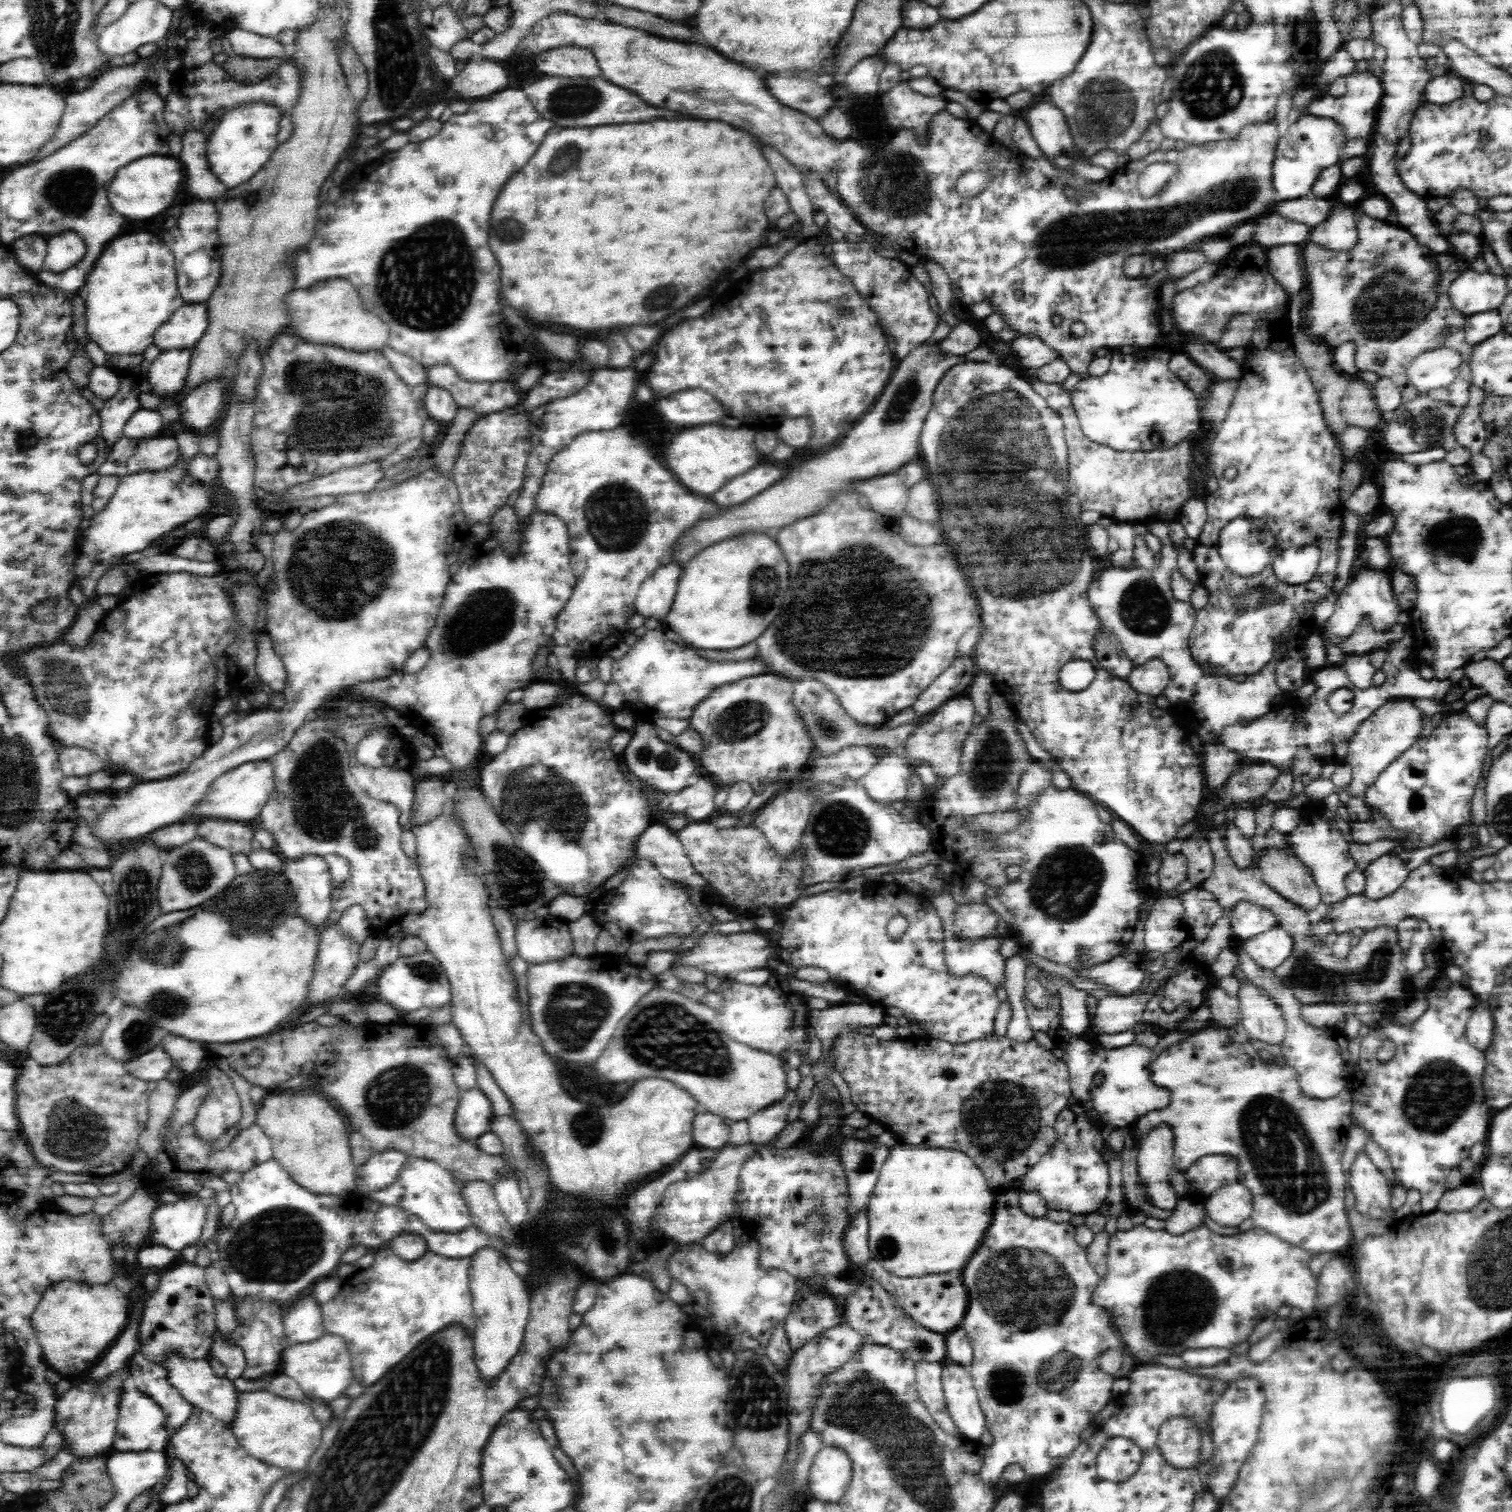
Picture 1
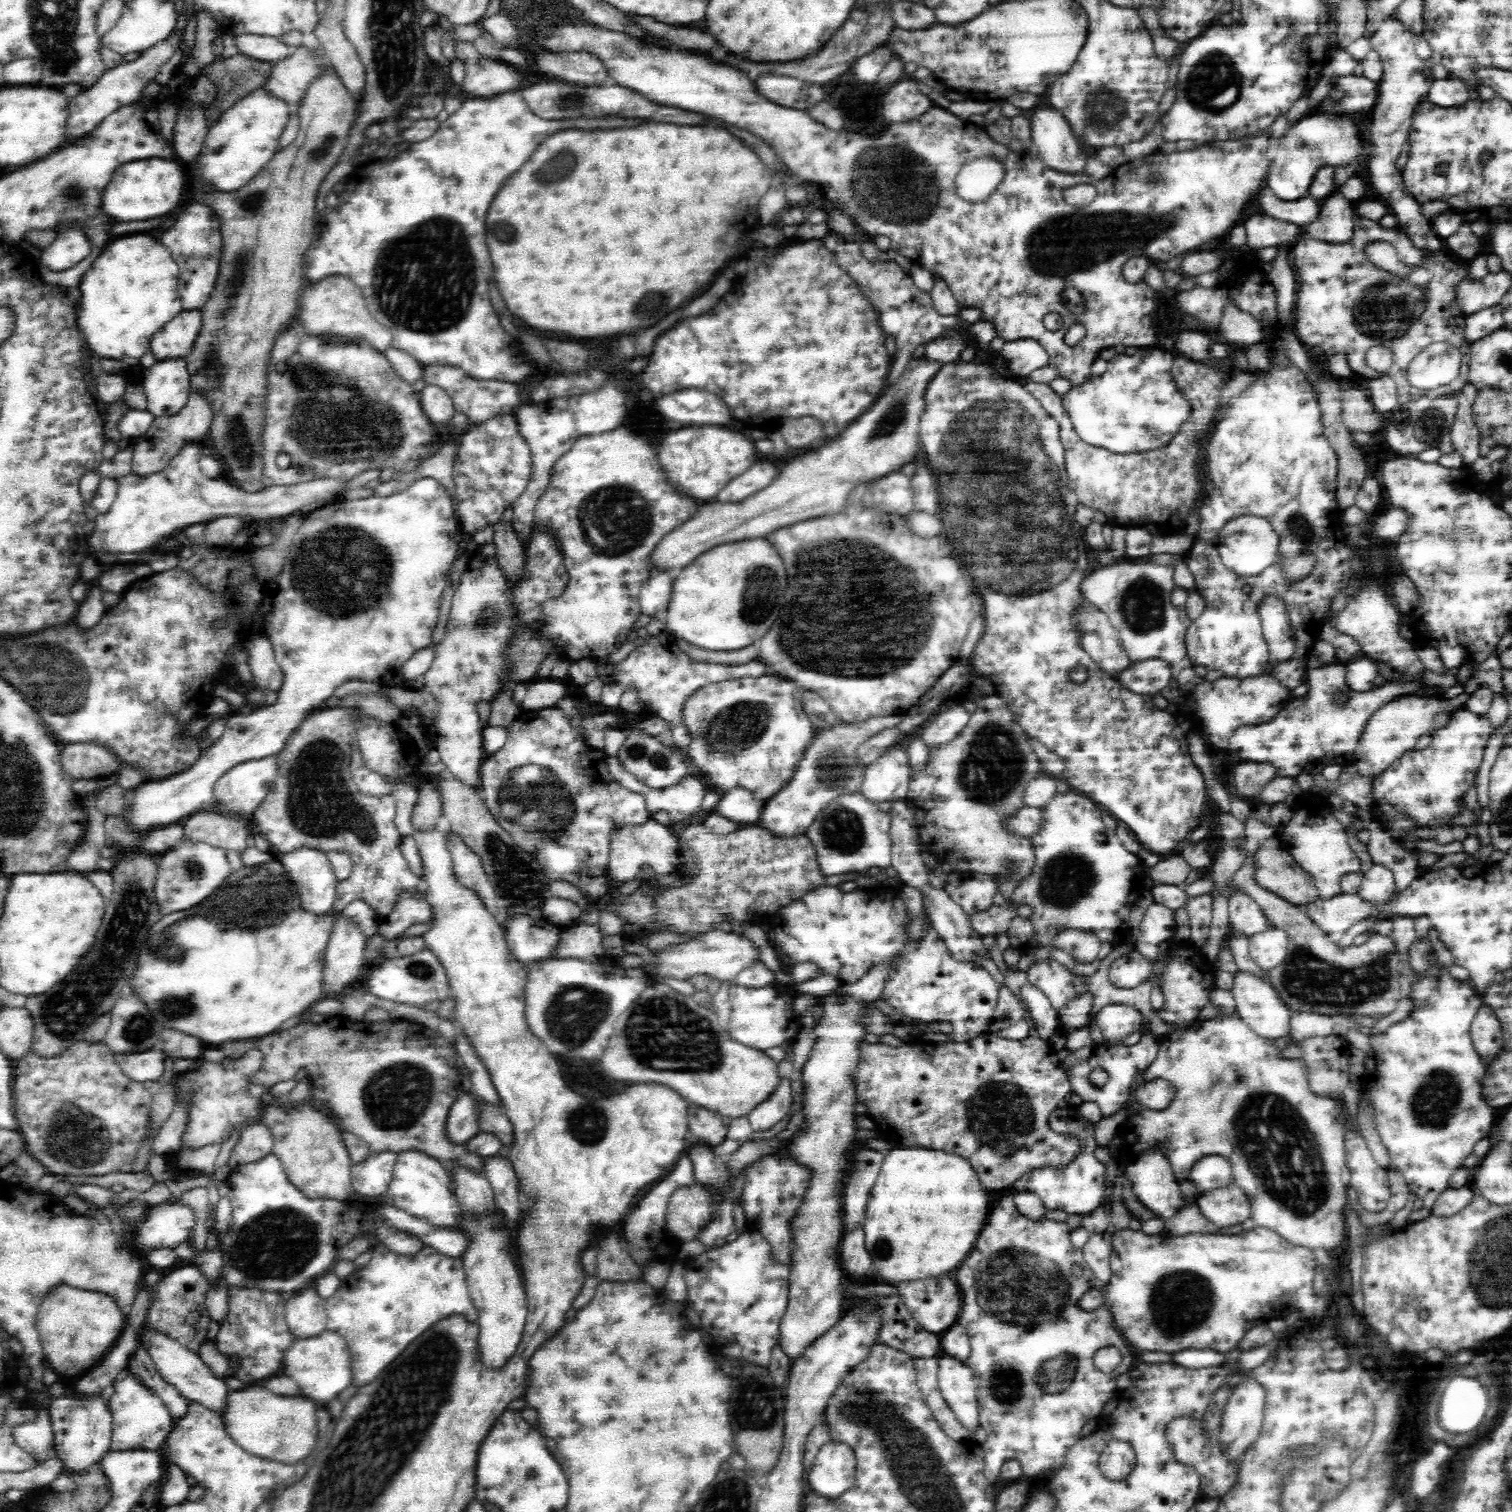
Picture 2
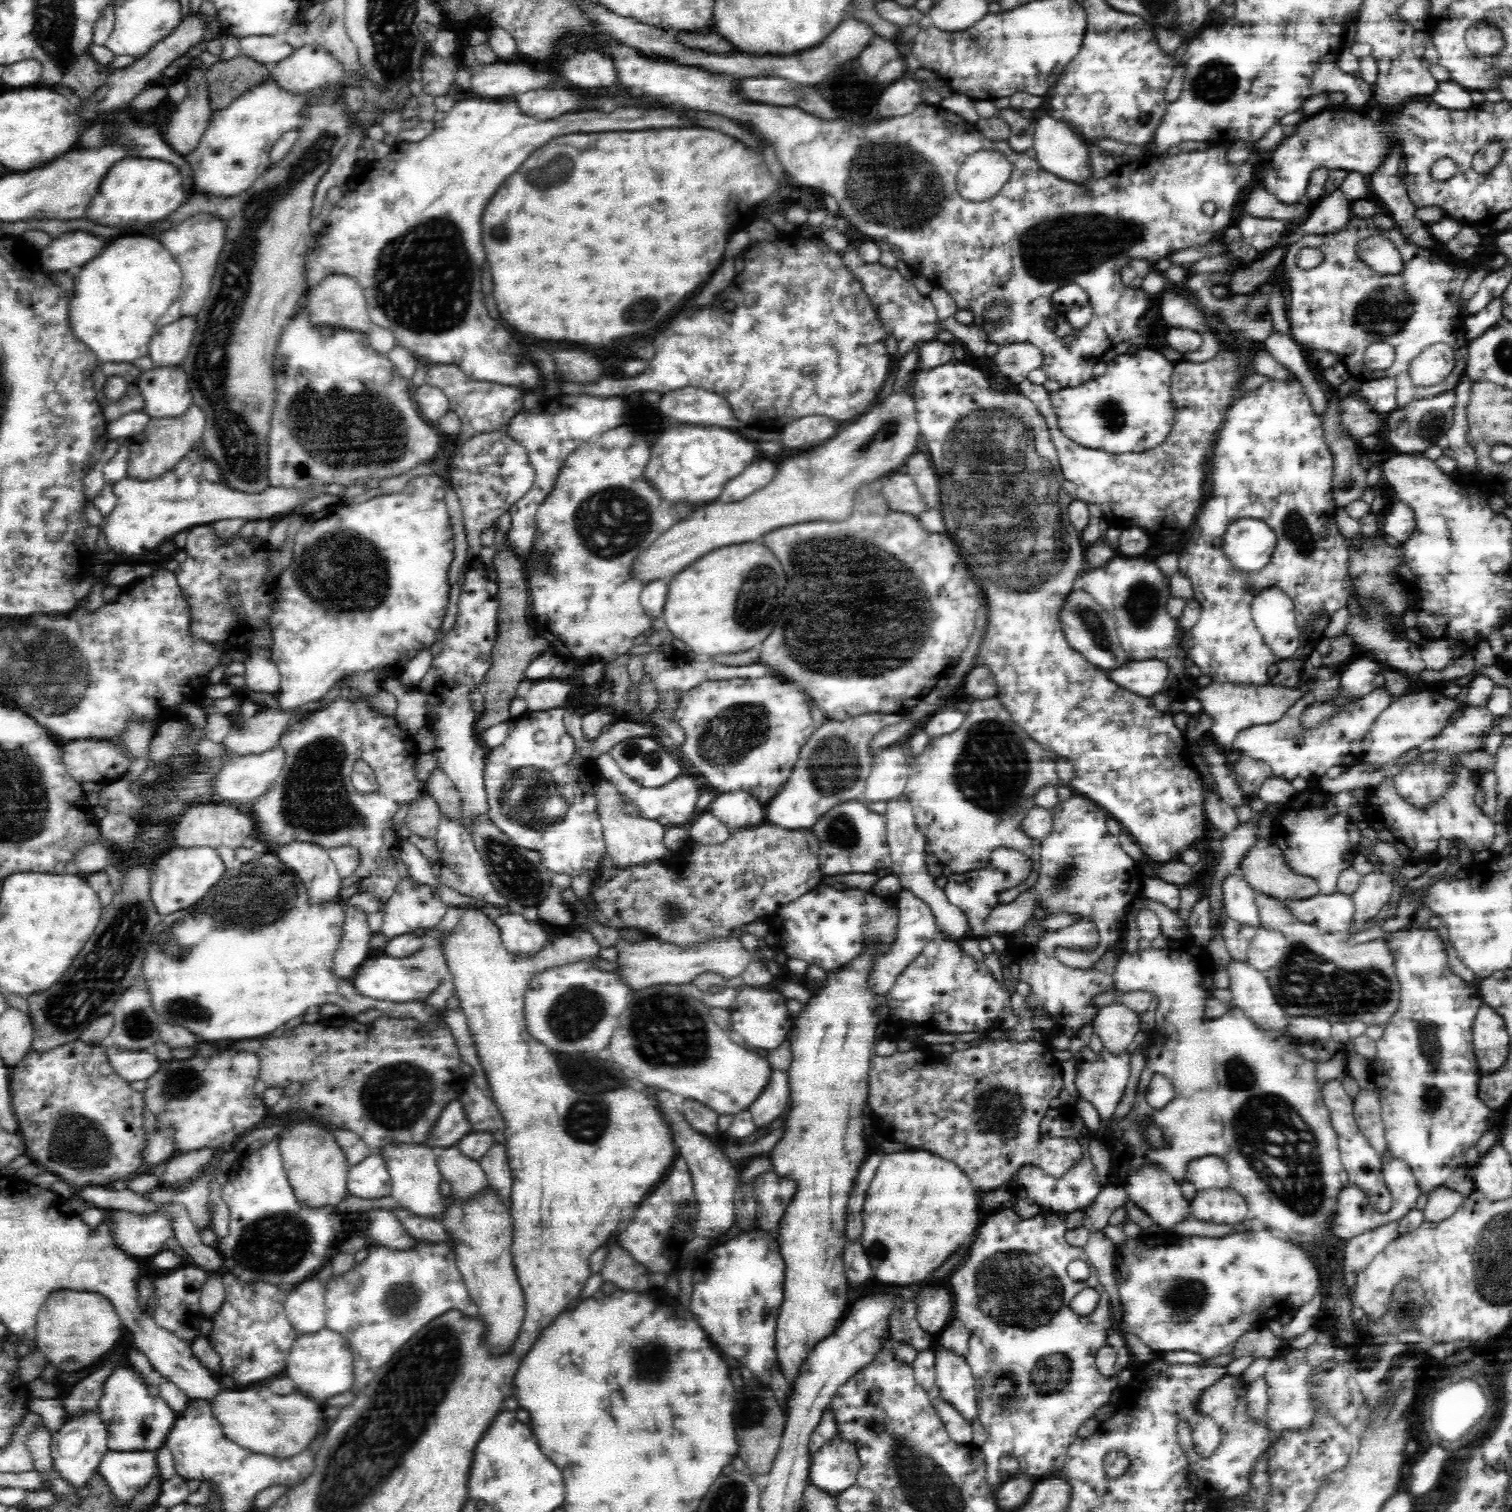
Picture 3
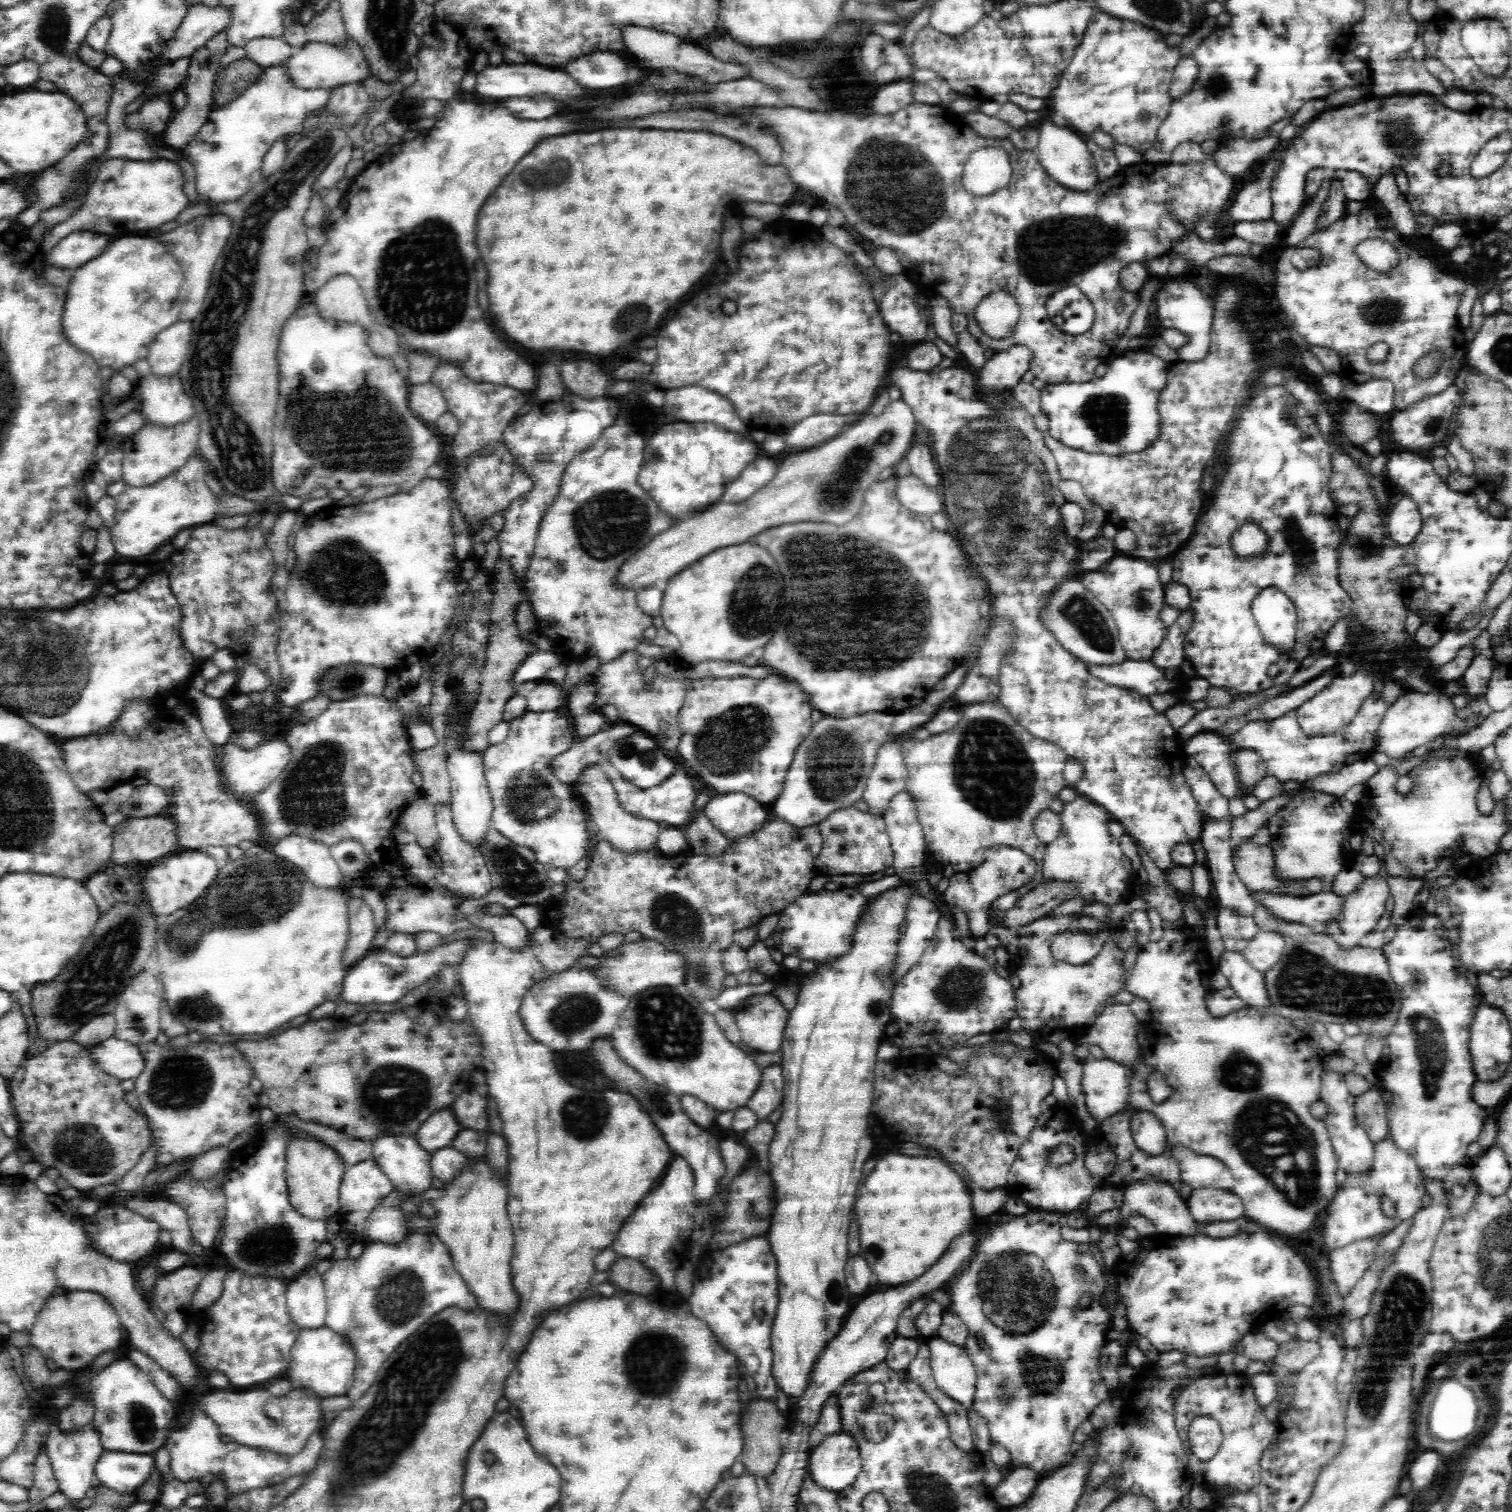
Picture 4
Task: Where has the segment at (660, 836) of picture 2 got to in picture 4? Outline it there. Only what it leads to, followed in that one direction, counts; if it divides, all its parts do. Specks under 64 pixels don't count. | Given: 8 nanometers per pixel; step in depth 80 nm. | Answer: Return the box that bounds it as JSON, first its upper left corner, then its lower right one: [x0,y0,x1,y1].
[574,763,661,852]

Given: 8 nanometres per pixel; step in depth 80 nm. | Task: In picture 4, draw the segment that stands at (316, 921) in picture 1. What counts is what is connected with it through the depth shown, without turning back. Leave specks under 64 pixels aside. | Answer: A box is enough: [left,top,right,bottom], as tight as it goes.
[274,834,343,888]

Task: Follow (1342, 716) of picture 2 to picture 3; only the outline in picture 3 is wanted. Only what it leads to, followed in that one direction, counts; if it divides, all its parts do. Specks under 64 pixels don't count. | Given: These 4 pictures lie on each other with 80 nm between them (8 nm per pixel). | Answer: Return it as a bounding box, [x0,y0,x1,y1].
[1230,649,1394,783]

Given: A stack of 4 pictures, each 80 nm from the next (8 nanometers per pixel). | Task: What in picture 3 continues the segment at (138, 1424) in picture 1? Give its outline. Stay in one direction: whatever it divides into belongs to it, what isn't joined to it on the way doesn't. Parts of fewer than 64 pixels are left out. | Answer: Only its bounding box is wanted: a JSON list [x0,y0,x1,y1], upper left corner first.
[97,1362,179,1452]

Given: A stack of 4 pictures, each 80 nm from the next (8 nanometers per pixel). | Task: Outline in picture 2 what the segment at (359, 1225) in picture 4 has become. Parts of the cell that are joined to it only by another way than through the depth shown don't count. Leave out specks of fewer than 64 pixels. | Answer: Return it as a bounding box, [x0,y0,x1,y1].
[351,1151,394,1196]

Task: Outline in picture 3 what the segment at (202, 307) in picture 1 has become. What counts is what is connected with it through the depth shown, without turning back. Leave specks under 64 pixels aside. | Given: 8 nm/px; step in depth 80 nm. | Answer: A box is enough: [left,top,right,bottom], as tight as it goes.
[147,318,196,368]

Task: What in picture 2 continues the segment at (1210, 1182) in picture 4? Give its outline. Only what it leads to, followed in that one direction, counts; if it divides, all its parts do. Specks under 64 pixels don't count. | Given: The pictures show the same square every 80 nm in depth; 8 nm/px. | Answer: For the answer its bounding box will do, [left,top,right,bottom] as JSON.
[1187,1155,1233,1192]

